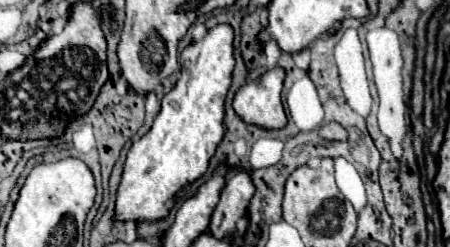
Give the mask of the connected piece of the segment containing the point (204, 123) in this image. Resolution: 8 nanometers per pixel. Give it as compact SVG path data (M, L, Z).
M230 24L214 26L200 42L192 42L182 50L176 86L162 98L162 108L150 130L128 152L118 186L116 220L166 218L174 200L184 196L190 184L208 170L208 162L226 132L224 104L234 66L234 28Z

